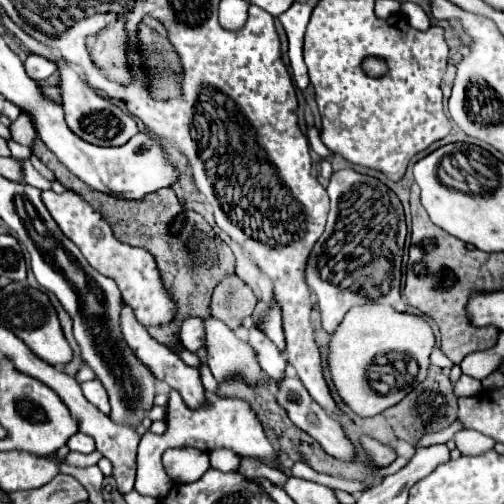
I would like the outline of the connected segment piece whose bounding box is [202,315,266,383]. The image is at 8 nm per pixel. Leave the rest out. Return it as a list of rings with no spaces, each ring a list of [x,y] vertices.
[[[212,315],[202,319],[204,323],[204,349],[208,351],[208,367],[216,381],[222,381],[232,375],[240,375],[248,383],[266,383],[262,369],[256,361],[252,347],[238,339],[232,329]]]

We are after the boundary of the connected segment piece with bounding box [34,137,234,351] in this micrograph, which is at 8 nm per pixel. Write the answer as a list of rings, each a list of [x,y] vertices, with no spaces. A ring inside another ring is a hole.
[[[40,137],[34,141],[34,153],[56,175],[56,179],[64,187],[80,193],[88,203],[92,203],[92,207],[96,211],[100,211],[108,219],[118,241],[150,251],[150,255],[156,261],[156,267],[160,271],[160,277],[164,279],[164,289],[168,291],[168,295],[176,303],[176,317],[178,319],[172,319],[172,323],[168,323],[168,325],[148,327],[148,333],[156,341],[168,345],[172,351],[178,351],[176,349],[180,345],[178,327],[180,327],[182,319],[188,315],[204,317],[204,313],[210,313],[210,297],[212,297],[216,283],[220,281],[220,277],[234,271],[234,255],[232,255],[230,247],[214,233],[214,229],[204,221],[202,215],[198,215],[194,211],[184,211],[184,207],[180,205],[180,201],[172,189],[160,189],[156,193],[150,193],[150,195],[138,199],[138,201],[112,197],[112,195],[100,193],[100,191],[84,185],[84,181],[74,177],[58,161],[58,157],[42,143]],[[108,213],[110,213],[110,217],[108,217]],[[180,213],[186,215],[186,223],[184,223],[182,231],[174,233],[172,223],[174,223],[176,215],[180,215]]]

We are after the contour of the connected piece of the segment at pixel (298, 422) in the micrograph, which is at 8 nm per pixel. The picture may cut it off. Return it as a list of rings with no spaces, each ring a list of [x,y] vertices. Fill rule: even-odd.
[[[282,377],[280,381],[276,381],[274,397],[276,397],[278,405],[288,413],[292,423],[296,427],[300,427],[302,431],[306,431],[308,435],[312,435],[328,455],[340,457],[340,459],[354,457],[354,445],[346,439],[346,435],[344,435],[342,427],[338,425],[338,421],[328,411],[324,411],[320,405],[316,405],[316,401],[312,401],[312,397],[308,397],[308,391],[304,389],[304,385],[300,383],[298,377]]]

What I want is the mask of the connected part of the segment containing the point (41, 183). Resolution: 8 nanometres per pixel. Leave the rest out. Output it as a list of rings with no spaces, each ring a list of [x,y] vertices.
[[[24,159],[24,161],[20,161],[20,165],[22,165],[22,169],[24,169],[24,181],[28,183],[28,185],[32,185],[32,187],[38,187],[38,189],[42,189],[42,191],[46,191],[46,189],[50,189],[50,181],[48,179],[44,179],[34,167],[32,167],[32,163],[30,163],[30,159]]]

